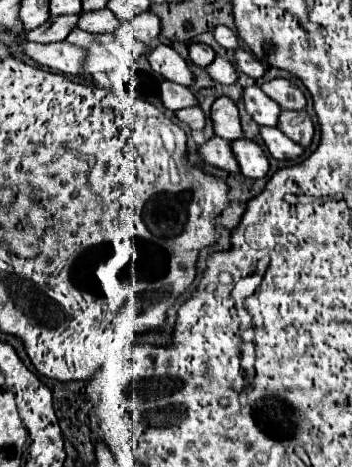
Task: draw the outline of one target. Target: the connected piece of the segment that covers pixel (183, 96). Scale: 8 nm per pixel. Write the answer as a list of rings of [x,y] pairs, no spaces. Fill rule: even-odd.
[[[163,80],[159,84],[159,92],[161,92],[161,102],[167,110],[181,110],[187,106],[195,106],[197,100],[195,96],[189,92],[189,88],[181,86],[181,84],[173,84],[169,80]]]

